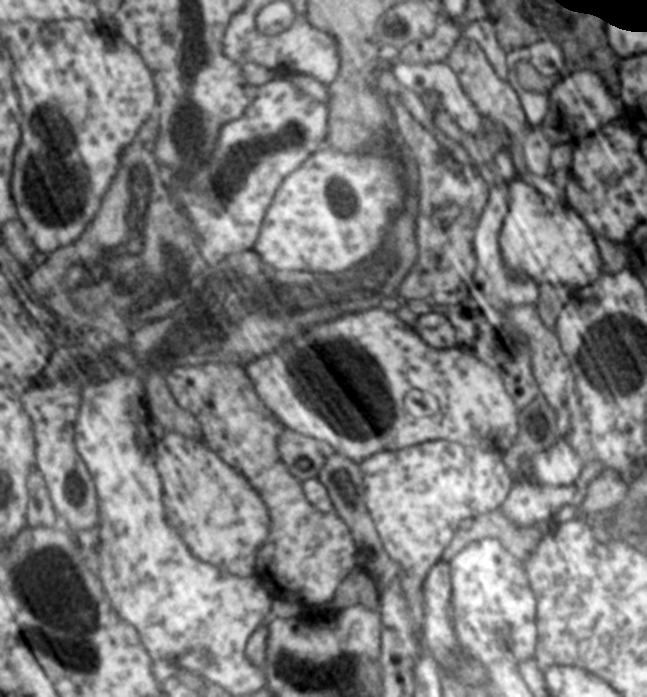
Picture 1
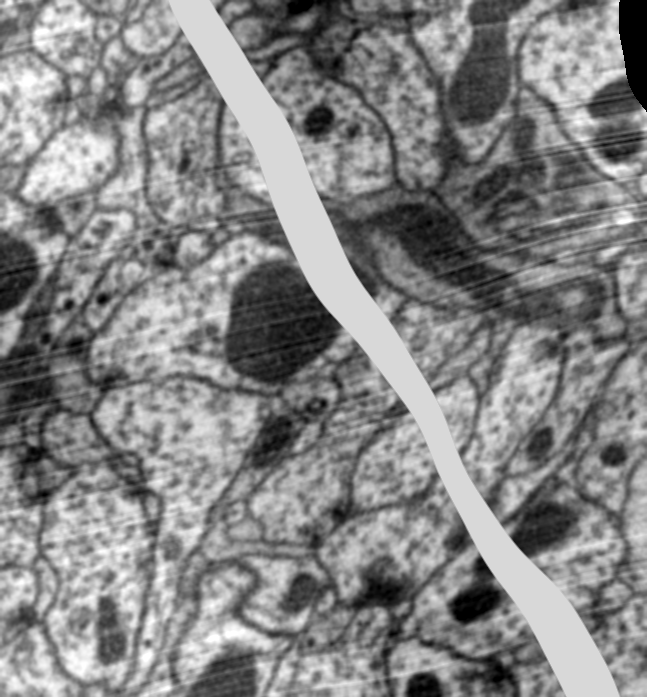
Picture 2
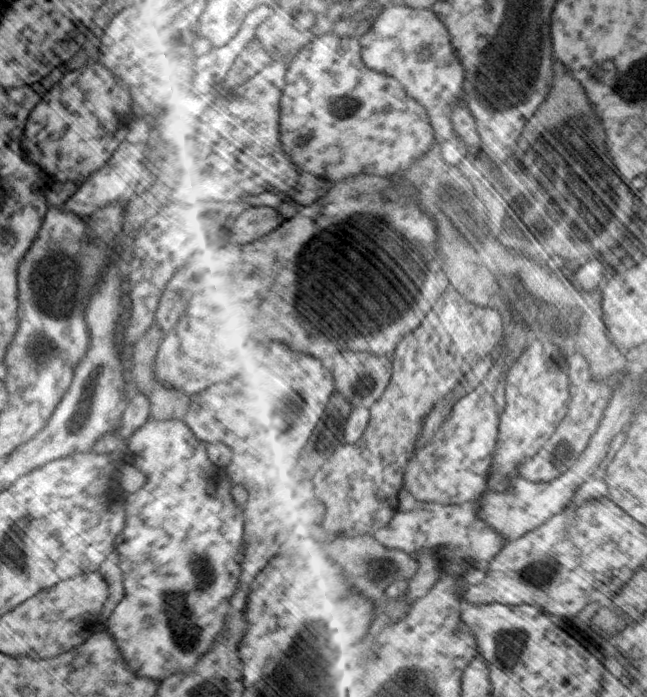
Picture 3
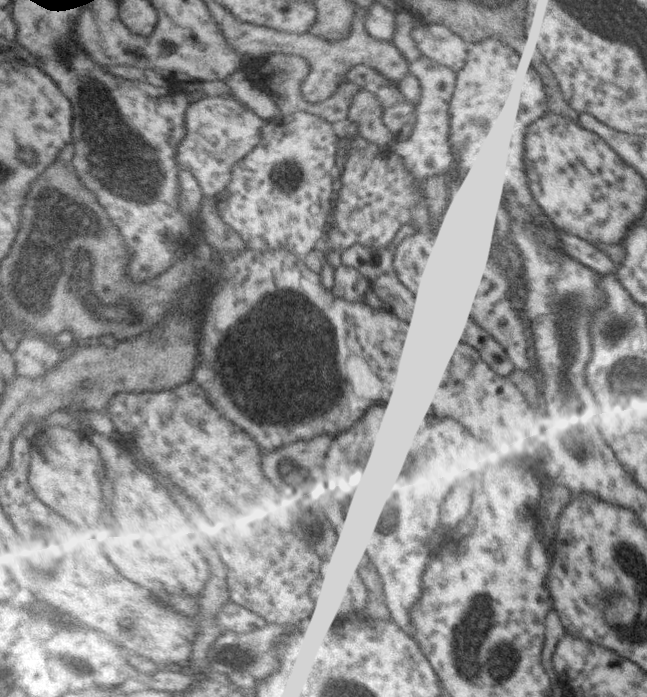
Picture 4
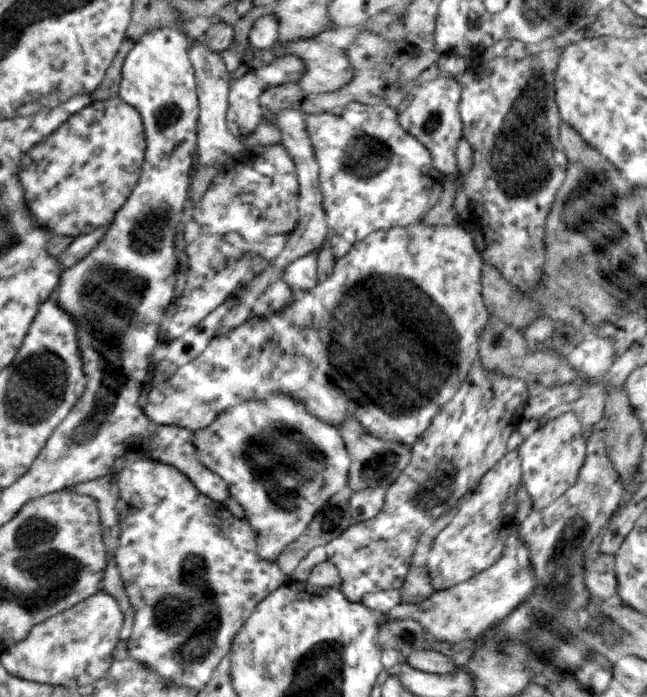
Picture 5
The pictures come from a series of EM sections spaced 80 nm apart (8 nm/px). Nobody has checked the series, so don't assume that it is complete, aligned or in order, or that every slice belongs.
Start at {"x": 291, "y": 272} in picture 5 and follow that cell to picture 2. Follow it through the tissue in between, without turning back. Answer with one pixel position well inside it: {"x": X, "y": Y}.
{"x": 192, "y": 248}

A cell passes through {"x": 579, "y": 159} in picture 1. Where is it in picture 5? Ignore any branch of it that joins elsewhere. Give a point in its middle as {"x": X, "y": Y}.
{"x": 77, "y": 180}

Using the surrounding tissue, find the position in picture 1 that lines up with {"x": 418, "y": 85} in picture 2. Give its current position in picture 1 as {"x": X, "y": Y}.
{"x": 248, "y": 142}

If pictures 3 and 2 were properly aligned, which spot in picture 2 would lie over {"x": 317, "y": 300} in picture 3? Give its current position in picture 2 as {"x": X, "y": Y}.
{"x": 250, "y": 332}

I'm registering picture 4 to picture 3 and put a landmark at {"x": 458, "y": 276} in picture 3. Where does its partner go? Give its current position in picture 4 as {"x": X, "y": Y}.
{"x": 186, "y": 370}

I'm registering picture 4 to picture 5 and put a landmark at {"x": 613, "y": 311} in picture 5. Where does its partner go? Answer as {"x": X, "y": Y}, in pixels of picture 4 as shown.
{"x": 36, "y": 314}

